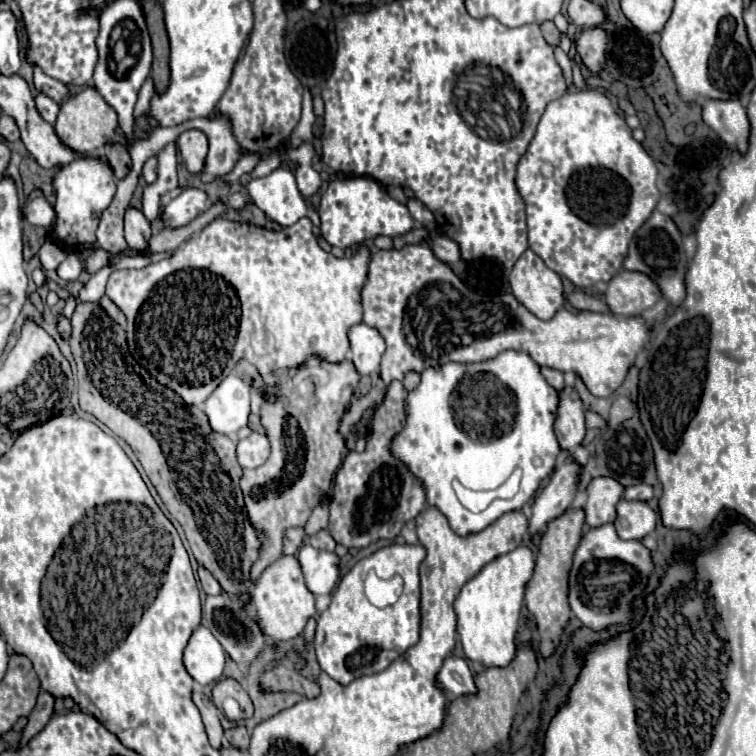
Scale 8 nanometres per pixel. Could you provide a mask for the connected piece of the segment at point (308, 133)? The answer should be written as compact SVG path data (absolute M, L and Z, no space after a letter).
M308 87L304 89L304 105L302 105L302 119L296 127L296 131L292 133L292 145L302 143L302 141L310 141L312 139L312 125L314 125L314 113L312 113L312 95L308 91Z

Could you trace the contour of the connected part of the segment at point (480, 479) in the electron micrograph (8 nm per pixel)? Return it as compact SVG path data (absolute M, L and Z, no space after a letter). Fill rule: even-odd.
M508 349L496 359L482 363L444 363L440 367L428 367L422 373L420 385L406 397L406 423L394 435L390 453L406 463L410 473L422 483L426 503L446 515L456 535L466 537L484 531L504 513L520 511L532 501L542 481L550 477L560 455L554 435L558 405L558 391L544 379L540 365L524 351ZM456 421L466 421L466 431L460 429ZM515 457L524 471L516 499L492 501L482 513L468 511L456 499L454 481L460 481L472 491L498 489L516 471ZM534 459L540 459L540 465L536 465Z

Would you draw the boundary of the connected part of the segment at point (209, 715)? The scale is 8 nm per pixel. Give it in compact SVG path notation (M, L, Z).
M194 691L192 693L192 699L194 699L194 705L198 707L200 715L202 715L202 723L204 723L204 729L206 729L206 735L212 743L212 747L222 747L222 737L224 737L224 729L220 725L220 719L218 719L218 709L216 705L200 691Z

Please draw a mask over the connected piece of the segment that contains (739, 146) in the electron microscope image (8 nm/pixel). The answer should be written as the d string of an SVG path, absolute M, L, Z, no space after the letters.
M740 101L732 103L704 103L702 111L704 123L718 133L718 137L726 143L730 151L738 151L740 155L746 153L750 141L750 121L746 109Z

